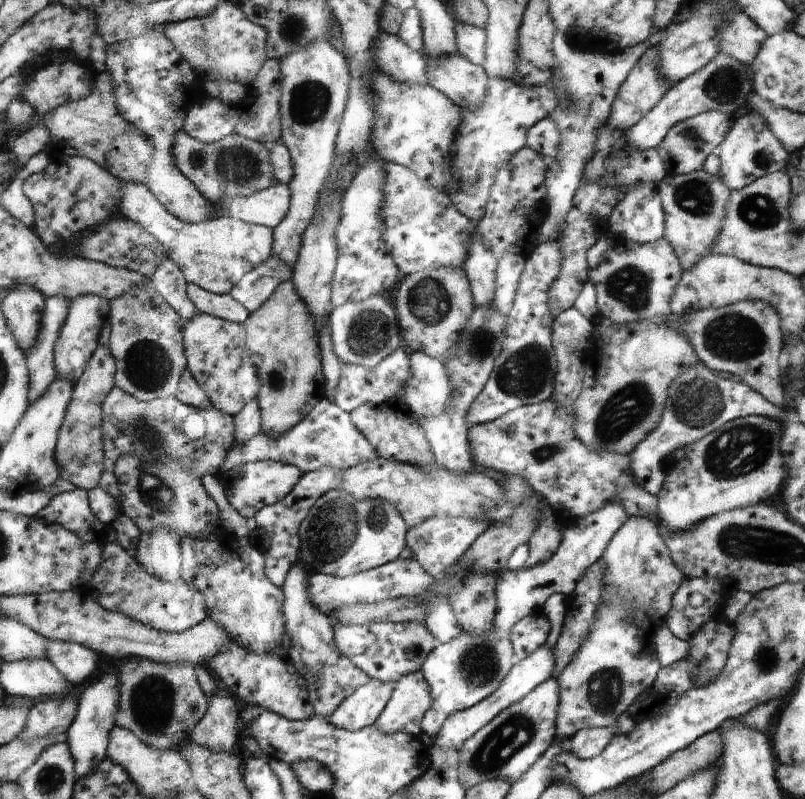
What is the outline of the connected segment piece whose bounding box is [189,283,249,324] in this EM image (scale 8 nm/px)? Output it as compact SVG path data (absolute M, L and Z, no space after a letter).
M189 283L189 295L204 314L242 324L246 322L249 313L246 306L232 295L213 293L196 283Z

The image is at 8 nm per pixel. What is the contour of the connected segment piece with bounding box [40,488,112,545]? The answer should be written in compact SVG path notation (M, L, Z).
M74 489L54 496L50 506L40 512L52 524L62 524L64 528L80 534L86 542L107 544L106 532L112 527L106 524L92 512L90 498L86 489Z

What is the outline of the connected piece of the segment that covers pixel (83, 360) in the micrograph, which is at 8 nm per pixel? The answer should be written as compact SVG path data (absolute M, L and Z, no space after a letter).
M87 294L71 301L69 315L62 328L60 340L56 342L56 366L58 374L64 380L80 382L86 374L90 360L98 352L101 345L101 336L106 324L111 320L111 300L97 294Z

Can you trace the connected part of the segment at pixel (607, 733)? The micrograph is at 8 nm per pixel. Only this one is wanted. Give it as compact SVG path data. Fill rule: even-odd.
M614 724L608 728L582 728L568 740L567 747L576 756L582 757L584 760L596 758L610 744L614 734L616 734Z

